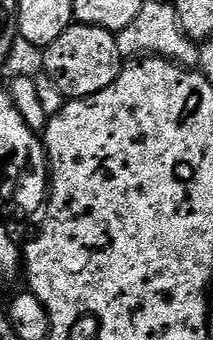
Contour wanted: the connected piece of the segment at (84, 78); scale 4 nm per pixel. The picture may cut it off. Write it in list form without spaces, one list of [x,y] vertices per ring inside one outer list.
[[[76,22],[43,49],[43,56],[50,82],[69,100],[82,100],[91,94],[99,94],[99,90],[107,90],[107,86],[119,78],[123,67],[123,58],[119,54],[114,33],[99,26]]]

